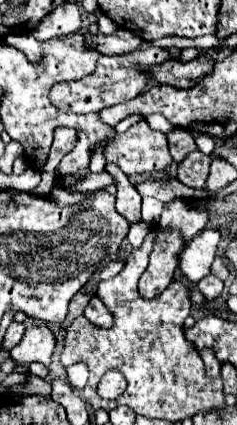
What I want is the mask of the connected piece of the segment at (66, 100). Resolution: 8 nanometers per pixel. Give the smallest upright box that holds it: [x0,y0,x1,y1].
[51,47,171,113]

